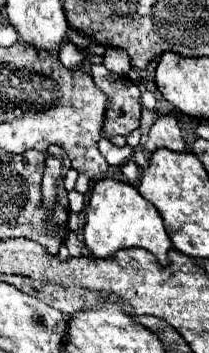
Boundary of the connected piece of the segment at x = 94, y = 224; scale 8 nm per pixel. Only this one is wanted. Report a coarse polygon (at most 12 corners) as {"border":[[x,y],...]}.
{"border":[[113,178],[93,186],[83,238],[109,258],[173,246],[157,208]]}

